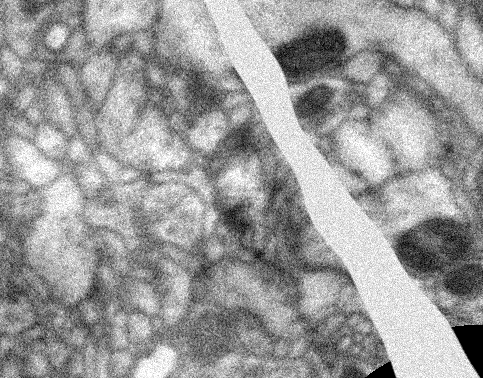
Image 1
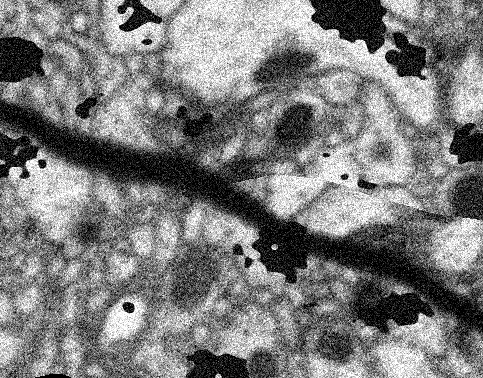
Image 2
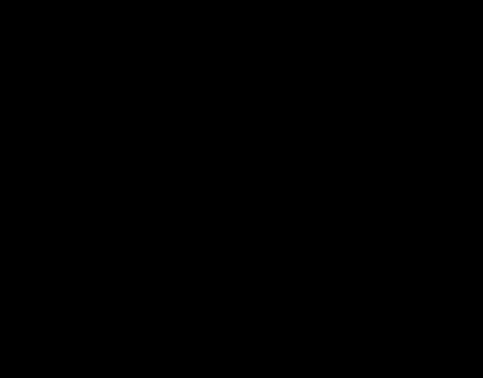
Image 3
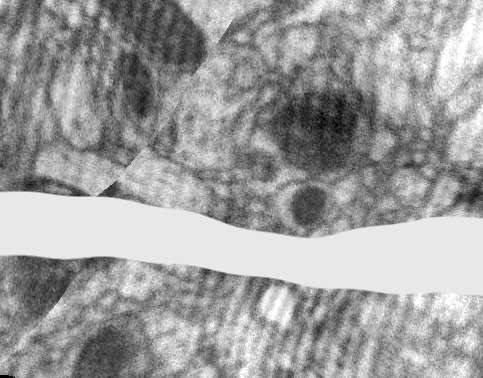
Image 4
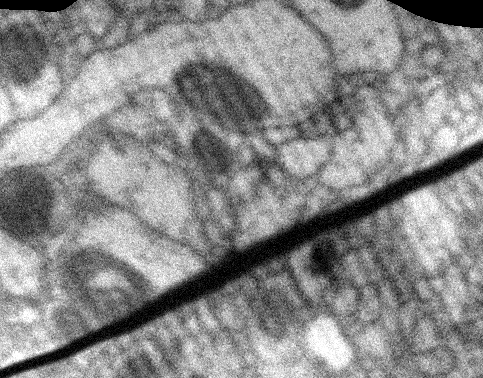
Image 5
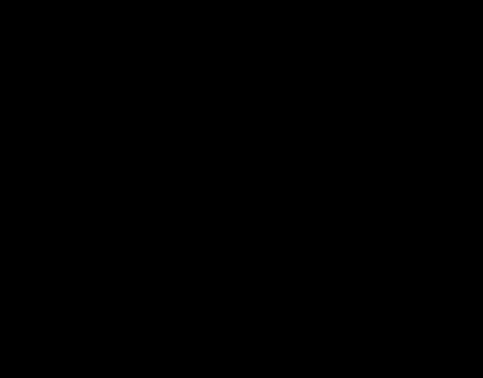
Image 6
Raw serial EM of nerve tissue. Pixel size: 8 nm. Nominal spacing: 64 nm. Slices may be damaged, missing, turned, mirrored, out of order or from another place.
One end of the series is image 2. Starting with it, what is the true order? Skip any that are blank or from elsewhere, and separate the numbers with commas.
2, 1, 5, 4

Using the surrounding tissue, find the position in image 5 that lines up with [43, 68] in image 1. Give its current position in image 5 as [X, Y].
[449, 83]

